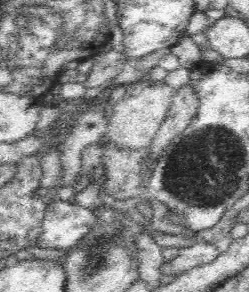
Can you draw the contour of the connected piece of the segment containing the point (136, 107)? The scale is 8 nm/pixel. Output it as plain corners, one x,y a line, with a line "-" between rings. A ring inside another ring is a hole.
147,77
137,82
124,85
125,94
110,107
111,116
106,140
117,143
117,146
145,150
152,143
153,137
165,122
172,105
176,90
165,81
152,82

